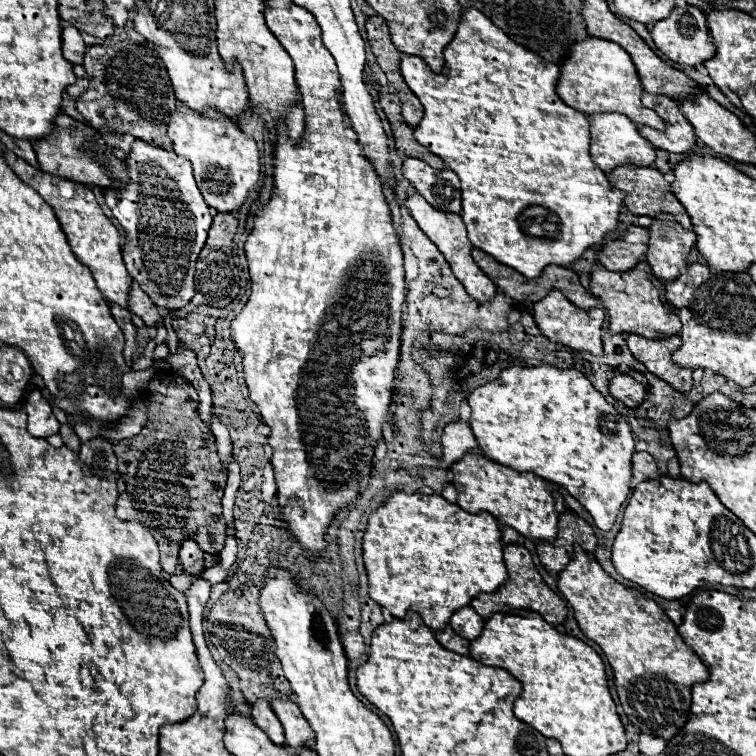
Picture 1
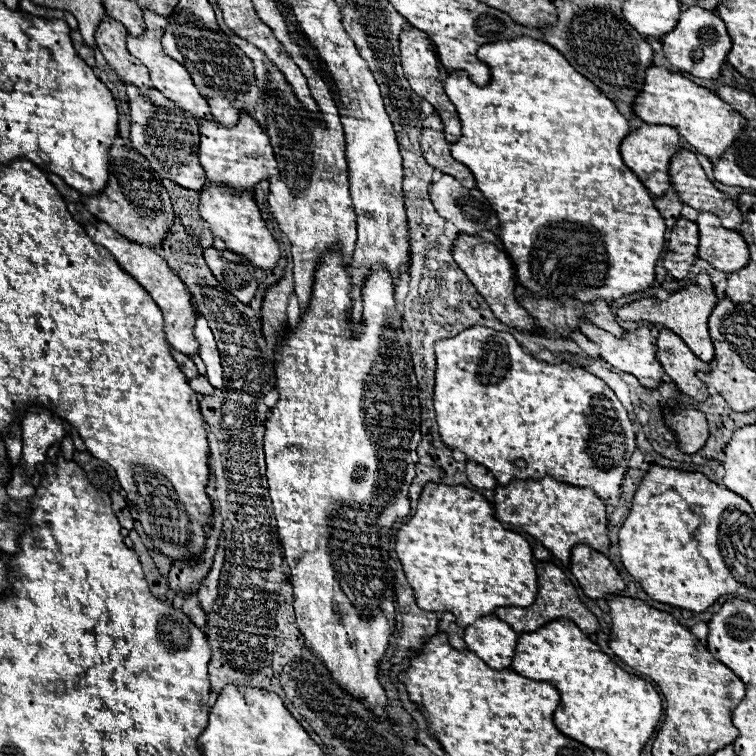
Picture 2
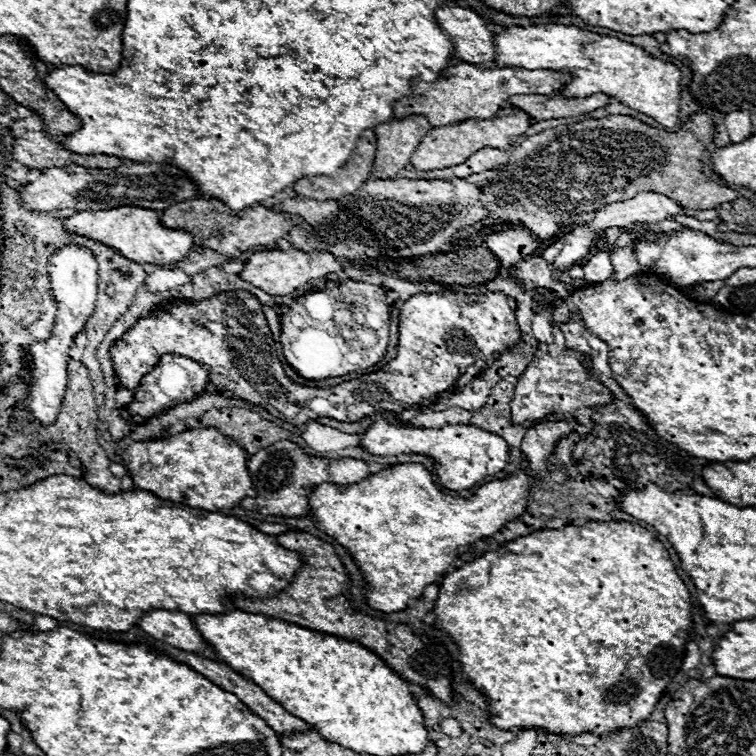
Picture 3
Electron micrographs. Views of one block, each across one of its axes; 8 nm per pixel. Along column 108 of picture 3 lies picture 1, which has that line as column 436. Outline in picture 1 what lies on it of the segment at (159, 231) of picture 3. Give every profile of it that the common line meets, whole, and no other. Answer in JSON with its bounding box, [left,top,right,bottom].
[406,194,496,302]

